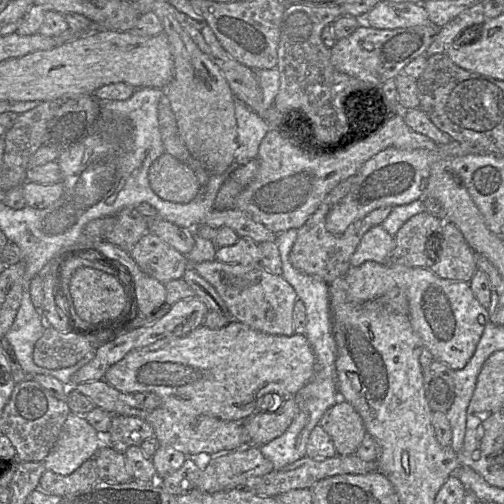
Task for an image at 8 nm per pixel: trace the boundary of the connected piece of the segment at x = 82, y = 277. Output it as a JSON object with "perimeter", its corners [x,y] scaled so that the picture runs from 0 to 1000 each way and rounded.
{"perimeter":[[[153,532],[139,552],[137,577],[151,623],[173,641],[230,629],[250,601],[234,552],[187,532]]]}

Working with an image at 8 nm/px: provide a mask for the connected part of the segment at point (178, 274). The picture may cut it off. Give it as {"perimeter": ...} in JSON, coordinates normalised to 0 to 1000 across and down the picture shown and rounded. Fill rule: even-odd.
{"perimeter":[[[302,462],[286,466],[256,504],[284,542],[323,563],[361,552],[379,528],[371,506]]]}

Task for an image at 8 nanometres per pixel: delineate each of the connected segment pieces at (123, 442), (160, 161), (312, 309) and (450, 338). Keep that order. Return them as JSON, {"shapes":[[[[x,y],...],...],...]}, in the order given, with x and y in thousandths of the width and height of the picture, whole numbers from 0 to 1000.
{"shapes":[[[[224,823],[218,849],[204,869],[204,883],[216,883],[228,895],[246,899],[264,883],[278,883],[286,873],[306,865],[302,845],[266,825]]],[[[331,302],[300,325],[294,359],[308,385],[347,403],[379,401],[399,375],[383,337]]],[[[579,452],[552,464],[548,482],[560,520],[558,548],[583,571],[591,593],[601,597],[607,611],[607,669],[625,704],[625,732],[617,754],[583,784],[593,817],[569,853],[558,865],[514,887],[524,907],[540,917],[544,933],[607,905],[607,883],[617,855],[633,841],[645,815],[677,792],[669,770],[669,688],[659,651],[653,563],[593,538],[575,520],[575,500],[589,472],[589,460],[591,454]]],[[[726,518],[710,530],[698,530],[688,546],[687,577],[696,599],[726,599],[748,593],[782,571],[802,577],[810,591],[810,625],[823,659],[833,667],[839,685],[859,704],[861,714],[889,724],[897,734],[919,732],[954,673],[970,633],[968,611],[954,605],[942,589],[929,560],[899,558],[869,548],[849,530],[808,530],[794,524]]]]}

